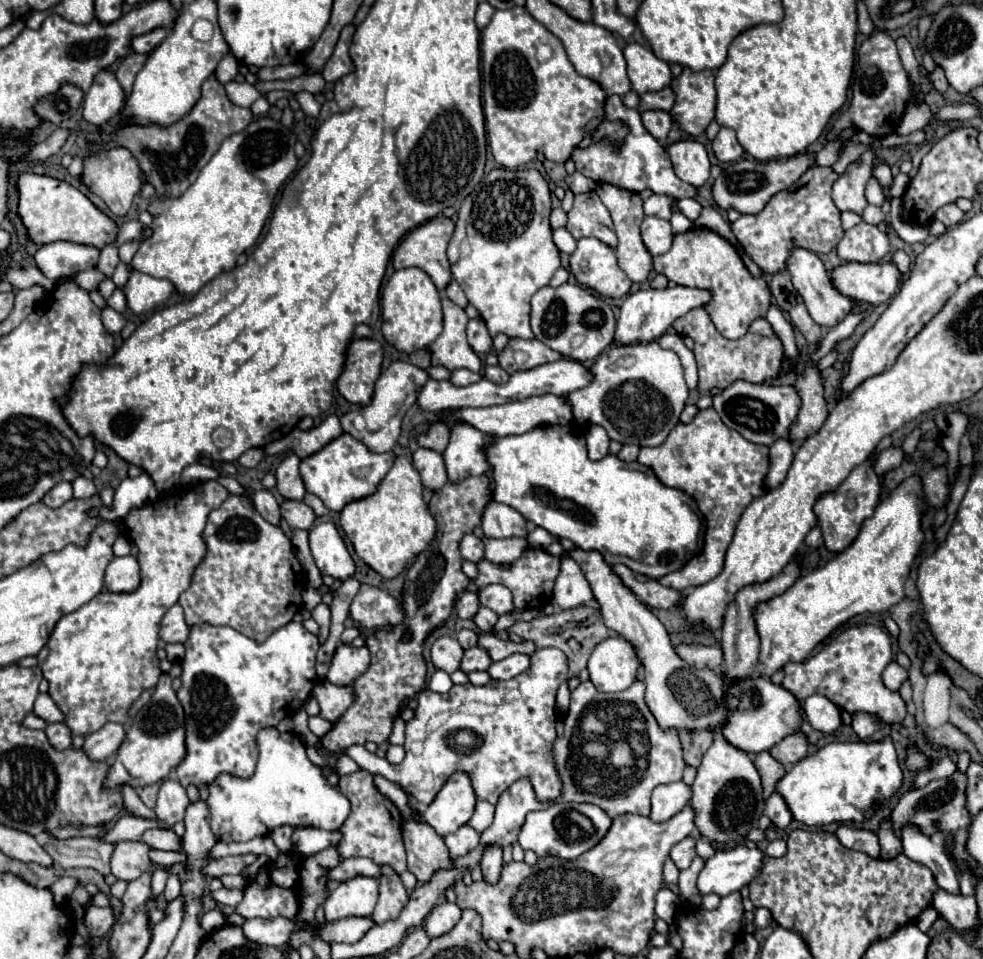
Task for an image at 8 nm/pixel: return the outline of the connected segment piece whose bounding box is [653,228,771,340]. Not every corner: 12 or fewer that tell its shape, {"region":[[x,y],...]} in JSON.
{"region":[[707,228],[675,234],[653,268],[711,288],[705,310],[731,340],[765,316],[771,292]]}

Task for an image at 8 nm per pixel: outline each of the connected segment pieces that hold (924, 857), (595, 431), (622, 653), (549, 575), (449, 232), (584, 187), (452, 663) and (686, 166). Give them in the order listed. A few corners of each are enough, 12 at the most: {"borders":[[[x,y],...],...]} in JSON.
{"borders":[[[903,828],[903,854],[925,864],[947,892],[959,892],[943,846],[919,828]],[[601,426],[585,432],[589,458],[601,460],[609,452],[609,436]],[[621,636],[589,656],[589,680],[599,692],[635,682],[639,658]],[[529,548],[509,570],[477,562],[475,584],[503,584],[517,610],[551,602],[559,558]],[[443,214],[411,230],[393,266],[421,268],[439,292],[451,282],[447,244],[455,222]],[[579,174],[567,176],[565,182],[573,194],[595,190],[591,178]],[[451,636],[431,646],[435,668],[453,674],[459,670],[463,648]],[[689,140],[671,144],[675,174],[701,188],[711,164],[703,144]]]}

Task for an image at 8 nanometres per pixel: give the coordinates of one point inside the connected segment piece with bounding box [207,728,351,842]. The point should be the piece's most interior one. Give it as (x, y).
(287, 788)

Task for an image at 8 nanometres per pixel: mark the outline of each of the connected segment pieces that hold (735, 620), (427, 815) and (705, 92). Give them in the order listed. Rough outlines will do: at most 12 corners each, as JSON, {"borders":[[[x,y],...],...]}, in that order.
{"borders":[[[789,562],[765,584],[737,592],[721,628],[723,678],[739,682],[759,660],[755,606],[801,576]],[[453,774],[423,812],[443,838],[467,824],[477,796]],[[715,74],[673,78],[673,122],[697,138],[715,118]]]}

